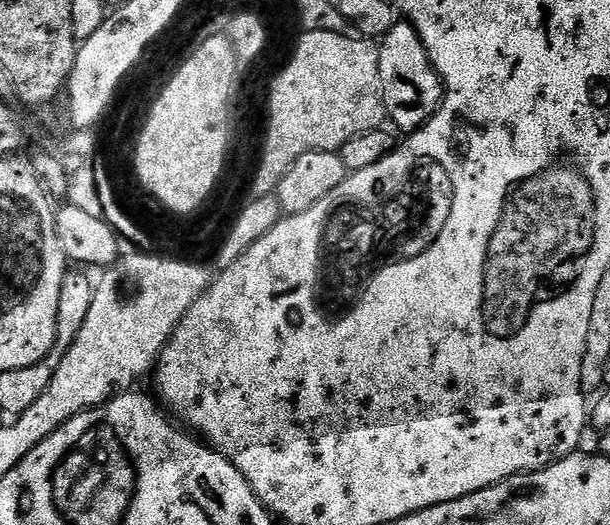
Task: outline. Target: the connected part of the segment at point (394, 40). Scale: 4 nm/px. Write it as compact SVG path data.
M400 20L381 39L378 46L380 56L380 84L386 105L387 119L395 122L405 132L419 130L427 120L442 107L444 87L438 70L432 64L416 28Z

